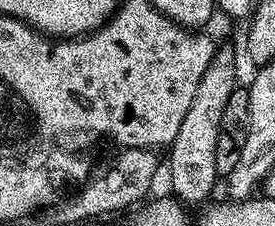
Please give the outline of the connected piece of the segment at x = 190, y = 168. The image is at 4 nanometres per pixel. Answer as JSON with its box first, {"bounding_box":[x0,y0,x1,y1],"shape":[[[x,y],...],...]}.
{"bounding_box":[168,44,238,206],"shape":[[[228,44],[217,47],[215,56],[212,57],[205,75],[202,76],[201,83],[198,84],[193,103],[190,104],[190,111],[186,112],[186,117],[182,120],[182,127],[168,148],[173,195],[188,206],[205,203],[220,176],[215,163],[215,149],[218,146],[223,109],[226,108],[232,91],[238,88],[236,58],[233,50],[224,45]]]}

